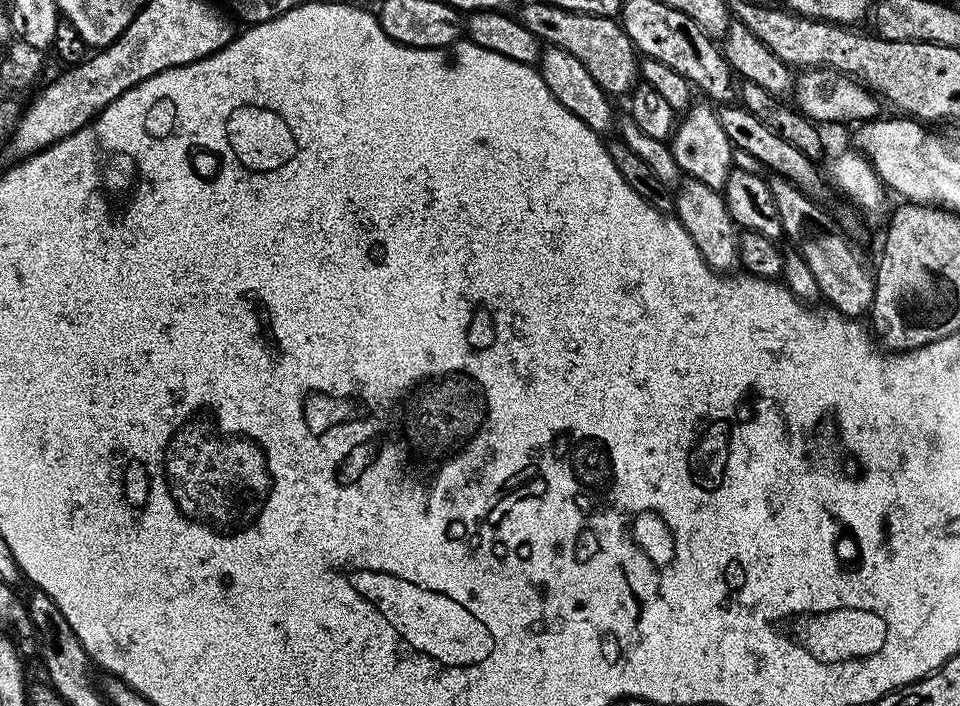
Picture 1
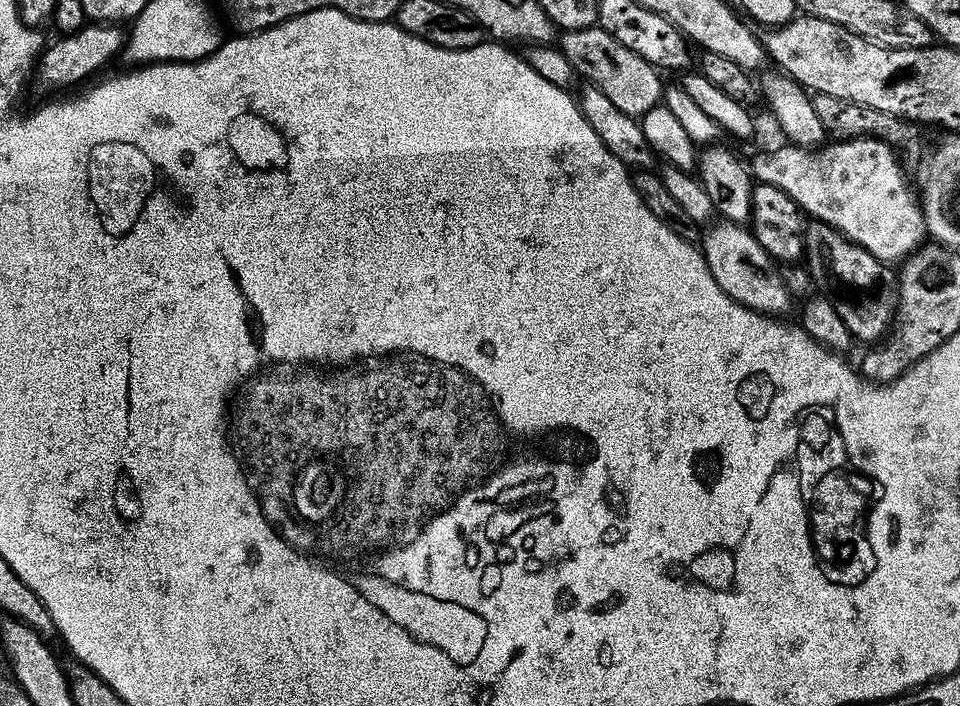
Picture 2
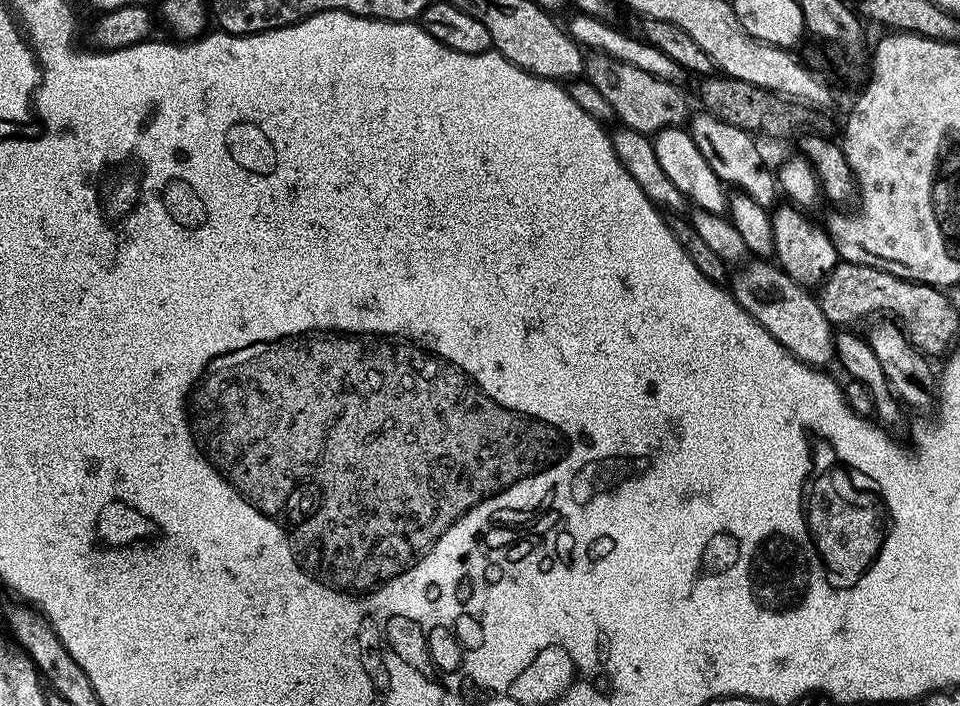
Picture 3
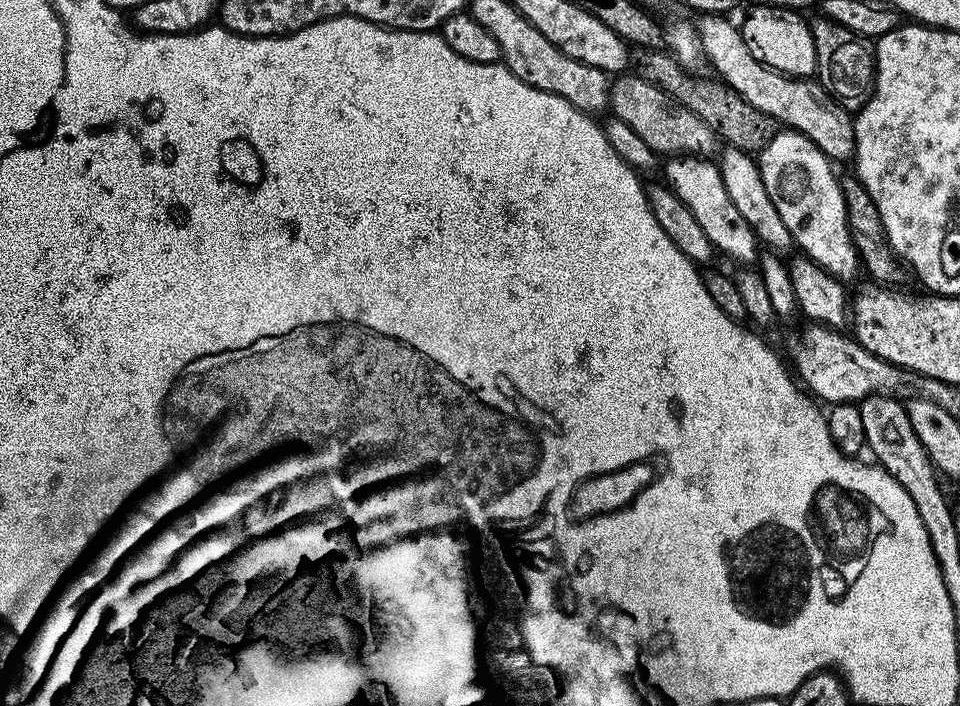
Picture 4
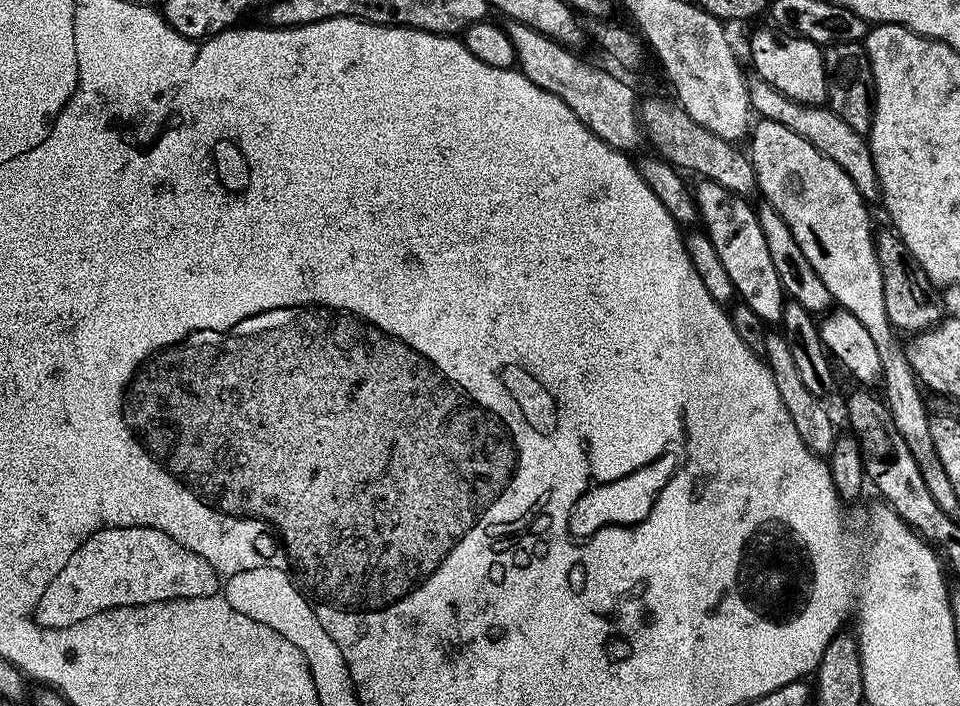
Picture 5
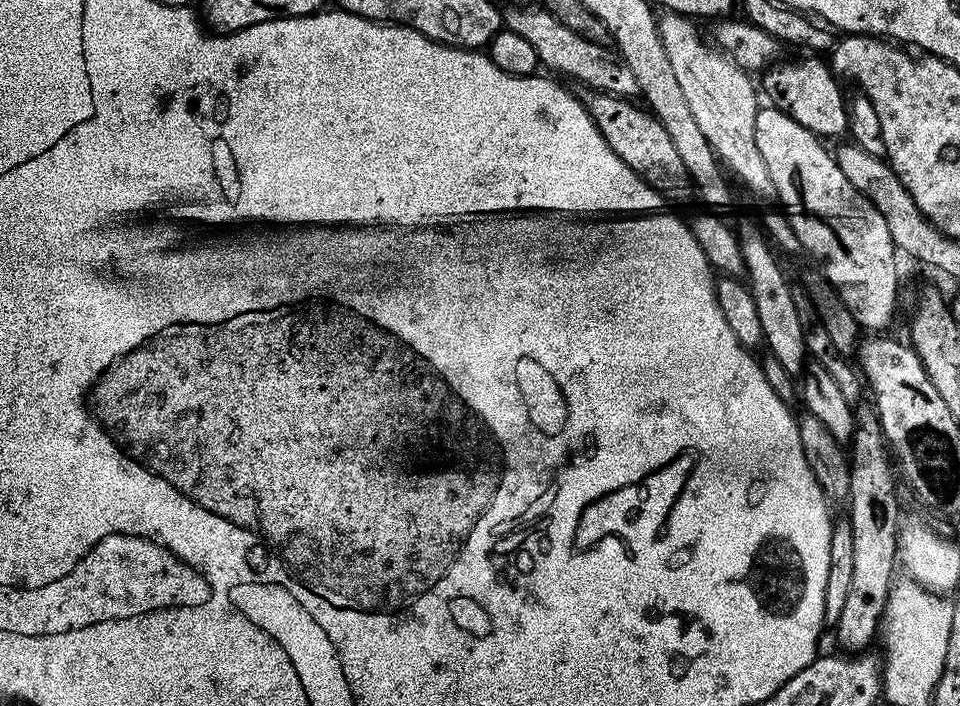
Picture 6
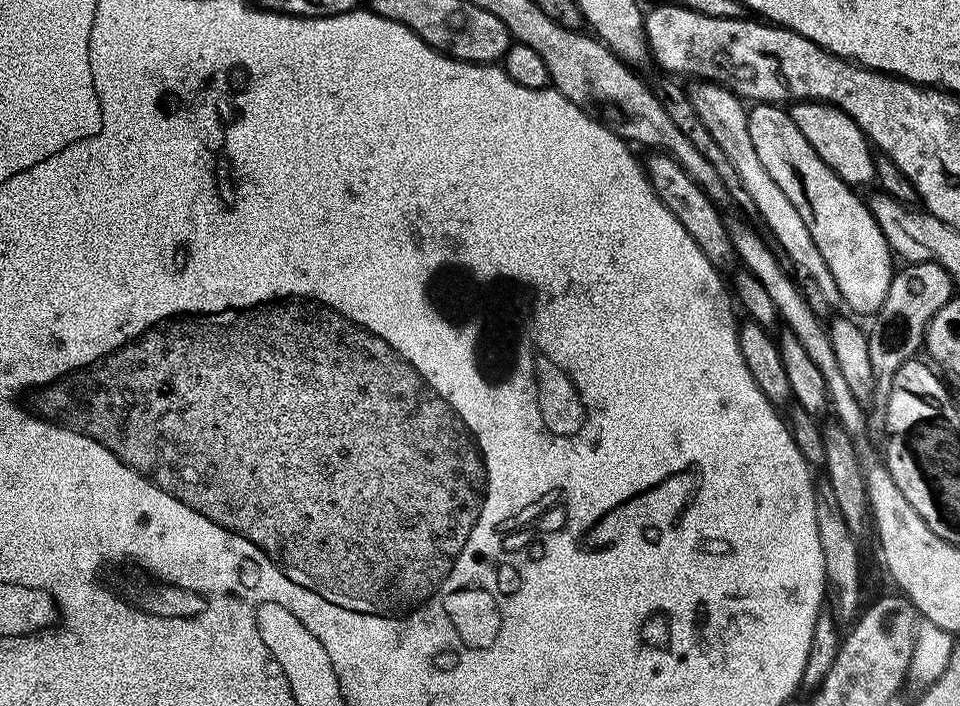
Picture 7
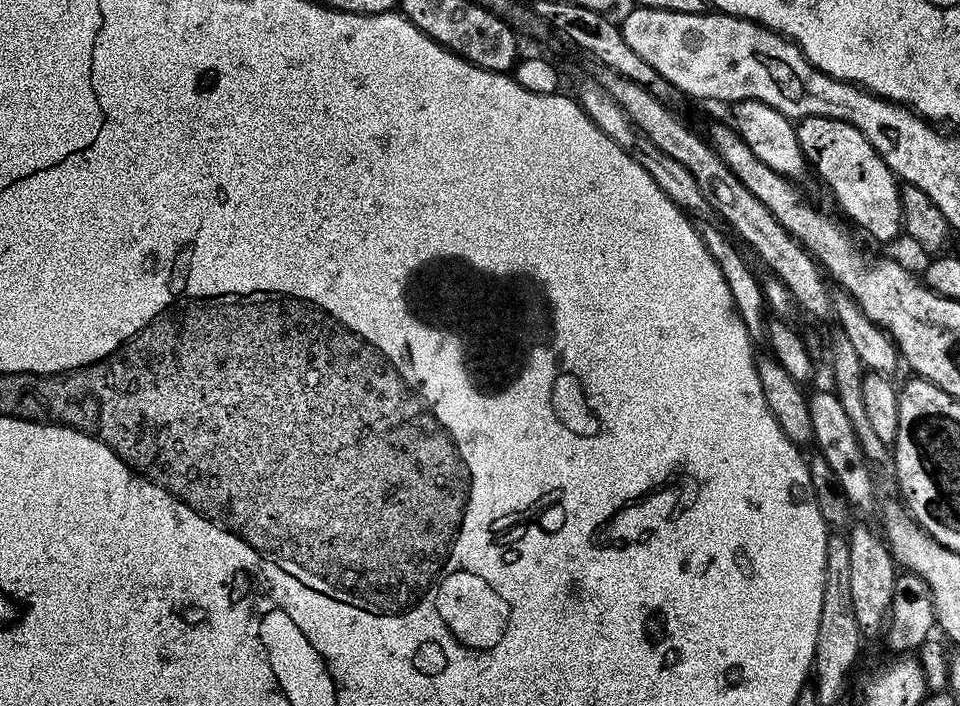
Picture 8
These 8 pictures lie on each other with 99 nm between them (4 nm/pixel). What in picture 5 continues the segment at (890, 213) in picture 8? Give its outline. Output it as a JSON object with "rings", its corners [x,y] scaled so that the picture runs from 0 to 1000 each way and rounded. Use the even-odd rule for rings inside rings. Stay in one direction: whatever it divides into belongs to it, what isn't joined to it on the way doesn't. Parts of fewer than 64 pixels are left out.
{"rings":[[[801,38],[790,41],[781,57],[781,85],[788,99],[786,106],[833,147],[857,149],[863,135],[857,69],[840,54]]]}

